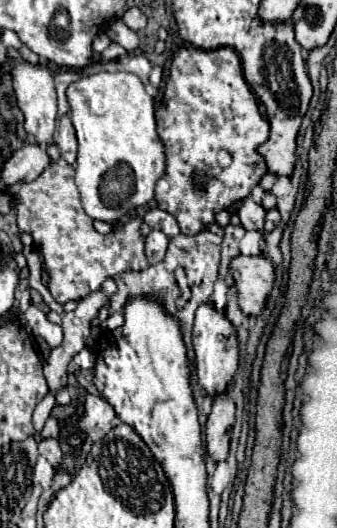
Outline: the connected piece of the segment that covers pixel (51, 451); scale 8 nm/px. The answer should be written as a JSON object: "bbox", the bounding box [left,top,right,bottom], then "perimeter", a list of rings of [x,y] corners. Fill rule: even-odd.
{"bbox":[39,439,63,469],"perimeter":[[[45,439],[39,443],[39,453],[55,467],[61,469],[61,461],[63,461],[63,451],[57,439]]]}

